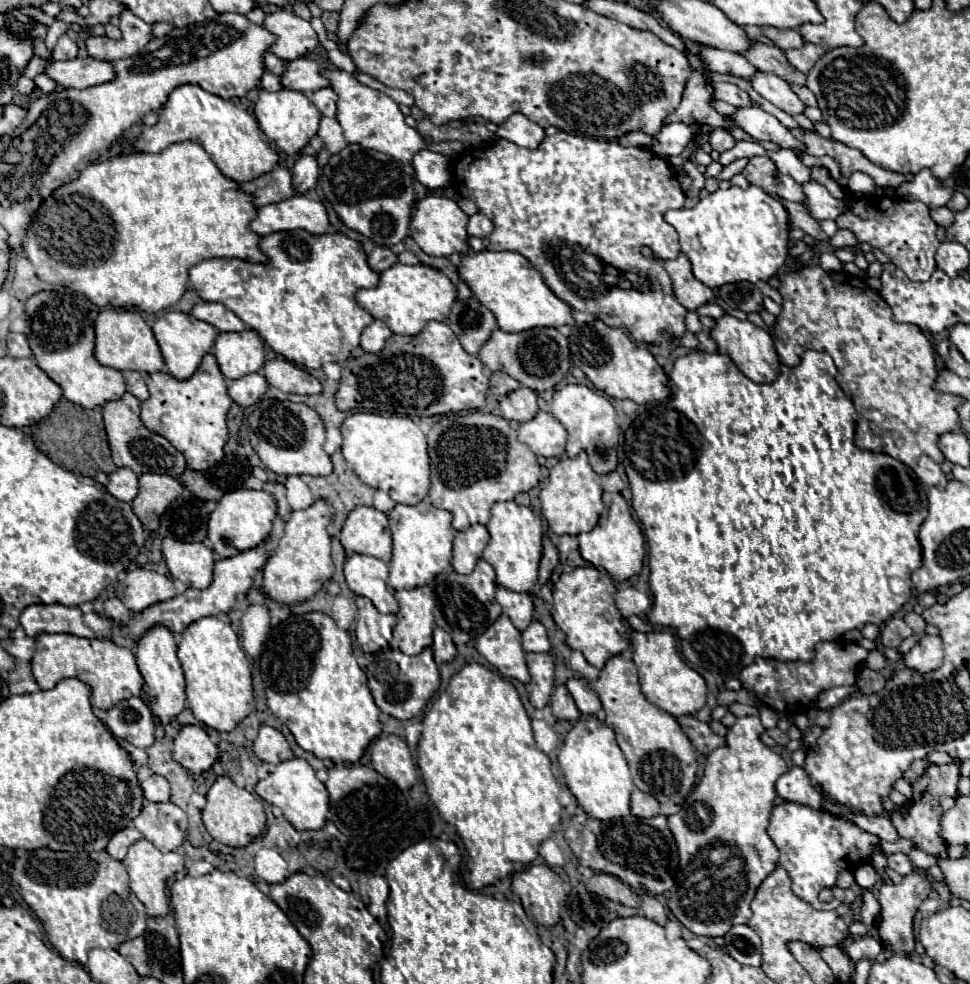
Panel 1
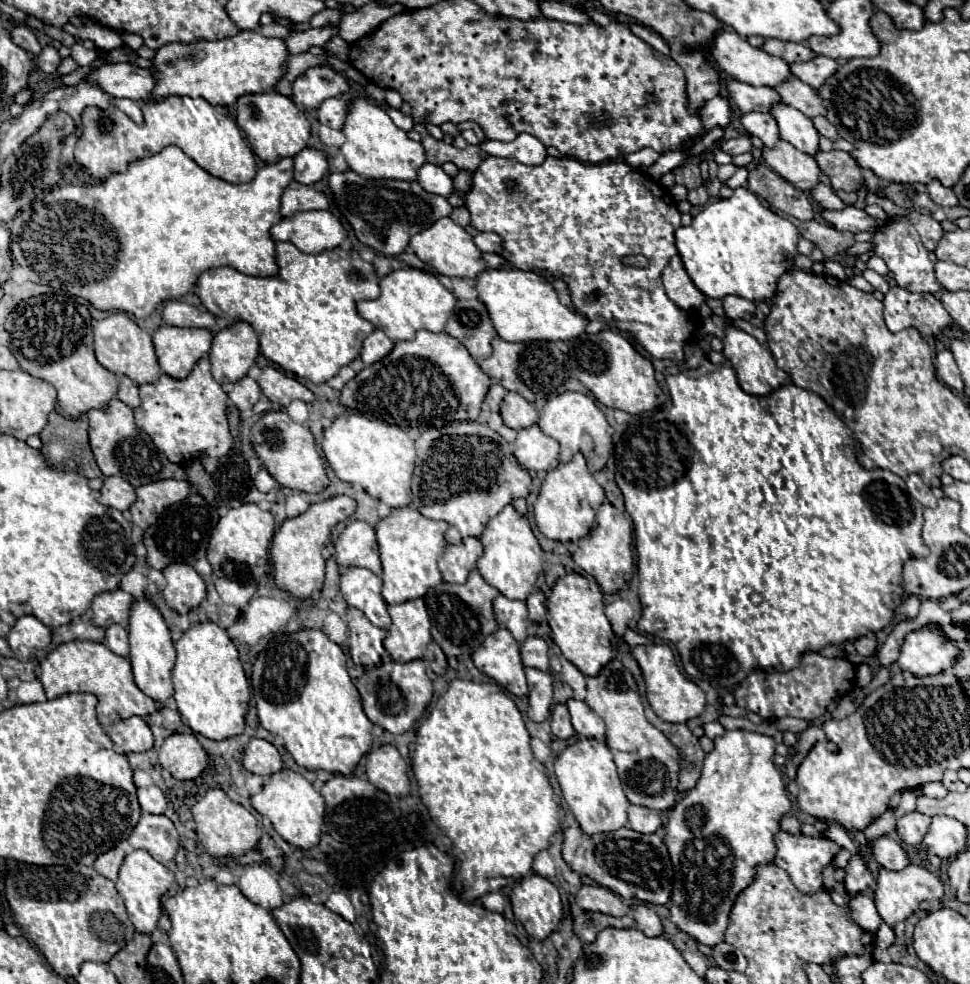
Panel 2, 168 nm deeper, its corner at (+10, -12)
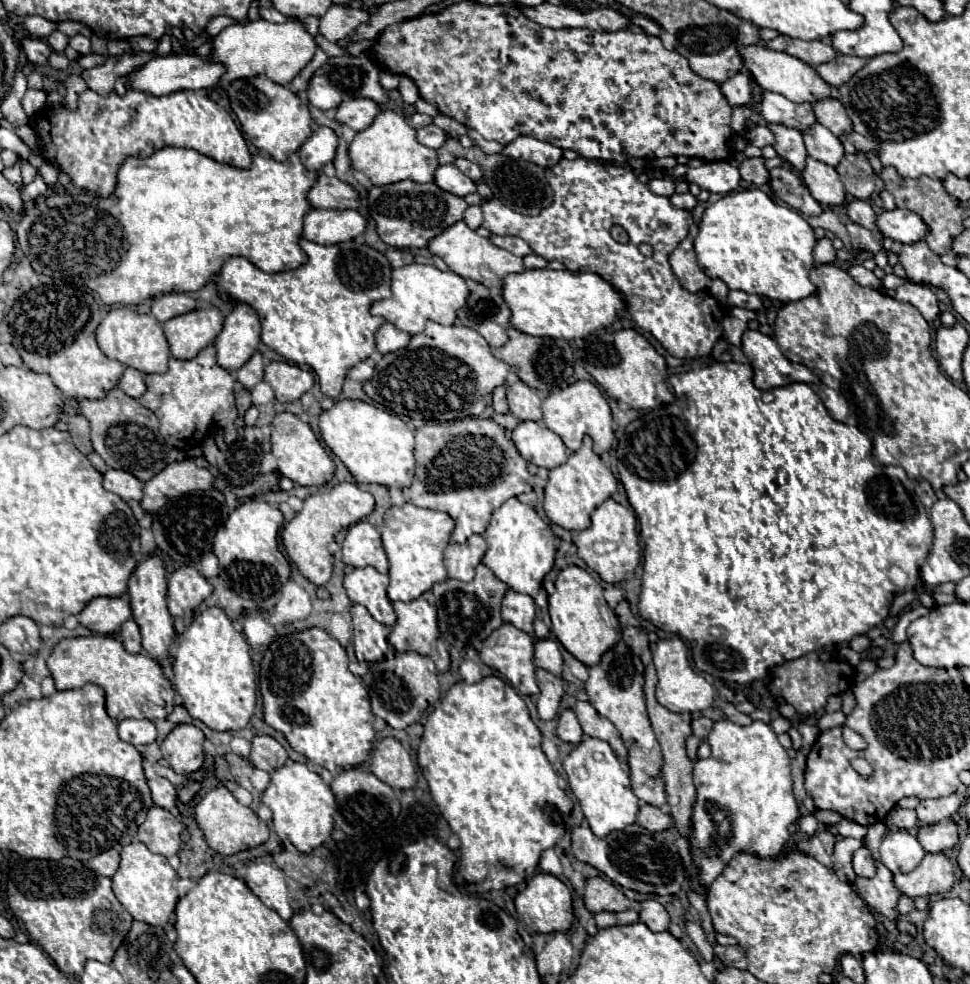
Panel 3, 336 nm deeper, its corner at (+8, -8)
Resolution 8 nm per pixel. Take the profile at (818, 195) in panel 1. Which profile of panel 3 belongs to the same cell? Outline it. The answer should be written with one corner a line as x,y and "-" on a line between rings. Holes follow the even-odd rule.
908,209
884,211
876,219
876,227
886,237
892,237
894,241
900,241
900,243
924,241
928,235
928,225
924,223
924,219

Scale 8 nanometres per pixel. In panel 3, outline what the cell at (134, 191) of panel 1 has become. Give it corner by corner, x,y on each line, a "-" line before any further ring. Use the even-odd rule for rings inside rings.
164,147
160,151
154,151
148,159
138,159
138,157
128,157
120,171
118,171
118,185
116,185
116,191
106,197
106,199
98,199
90,193
80,193
80,195
50,195
50,197
42,197
34,203
34,207
30,207
18,229
16,229
16,235
18,235
18,243
24,251
24,255
28,257
28,261
32,263
34,271
36,273
42,273
42,275
48,275
48,277
56,277
56,279
62,279
62,281
68,281
68,283
74,283
78,287
86,285
90,287
92,291
96,291
104,303
108,305
114,305
114,303
122,303
122,305
140,305
142,301
154,297
154,295
160,295
160,293
188,293
188,291
198,291
202,289
212,275
216,275
224,261
232,255
242,255
246,257
248,261
252,261
256,267
260,267
262,271
266,273
278,273
278,271
288,271
288,269
296,269
300,265
304,265
308,261
306,253
302,251
302,247
298,245
300,237
302,237
302,219
308,211
312,211
312,205
308,201
308,191
312,189
312,185
318,181
318,173
316,171
308,171
304,167
304,163
300,161
300,157
296,155
296,163
290,163
290,161
284,161
284,163
278,163
274,161
272,157
262,157
262,155
256,155
252,159
252,167
250,169
240,169
240,167
232,167
232,165
226,165
226,163
218,163
194,149
180,149
180,147

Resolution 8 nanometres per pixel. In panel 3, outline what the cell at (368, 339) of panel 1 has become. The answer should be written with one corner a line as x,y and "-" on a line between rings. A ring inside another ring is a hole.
384,323
376,333
376,347
382,355
386,355
386,353
392,353
392,351
406,347
410,339
412,339
410,333
396,329
392,323

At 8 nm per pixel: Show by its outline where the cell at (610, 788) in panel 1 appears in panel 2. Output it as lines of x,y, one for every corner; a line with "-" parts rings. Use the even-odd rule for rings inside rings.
578,737
570,743
554,761
554,773
562,789
562,797
566,799
570,811
574,813
580,829
588,835
592,833
610,833
628,823
626,809
630,801
626,799
616,765
612,761
612,753
602,739
586,739

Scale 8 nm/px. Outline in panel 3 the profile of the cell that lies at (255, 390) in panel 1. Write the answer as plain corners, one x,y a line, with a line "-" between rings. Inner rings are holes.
256,351
256,353
252,355
252,359
236,371
236,379
238,379
246,389
254,389
254,385
260,383
262,377
264,377
264,357
262,357
260,351

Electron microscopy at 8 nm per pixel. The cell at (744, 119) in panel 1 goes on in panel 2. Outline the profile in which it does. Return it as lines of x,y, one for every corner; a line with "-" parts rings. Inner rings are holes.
778,139
772,147
762,147
762,159
772,167
782,179
792,183
802,191
810,191
812,185
820,181
820,169
814,157
800,153
794,145
784,139

